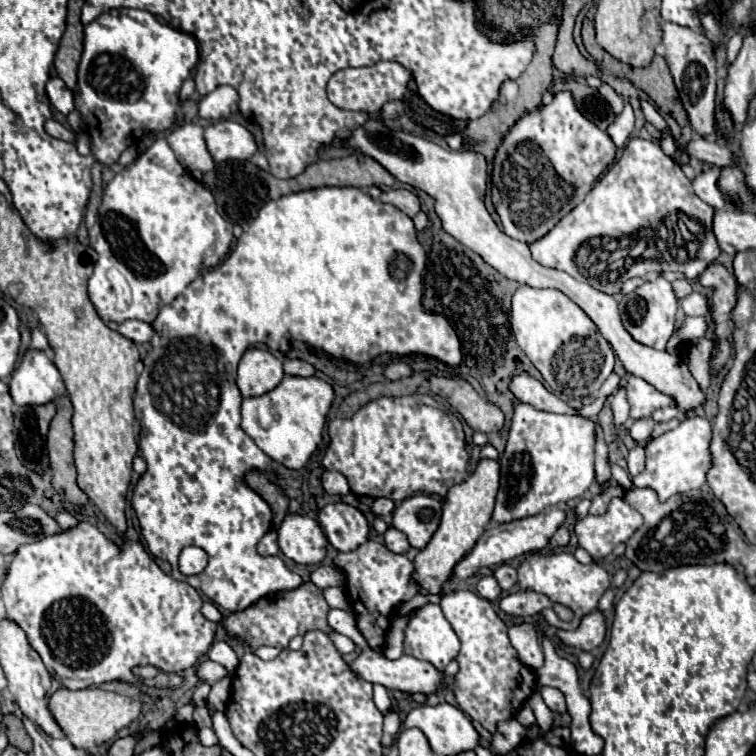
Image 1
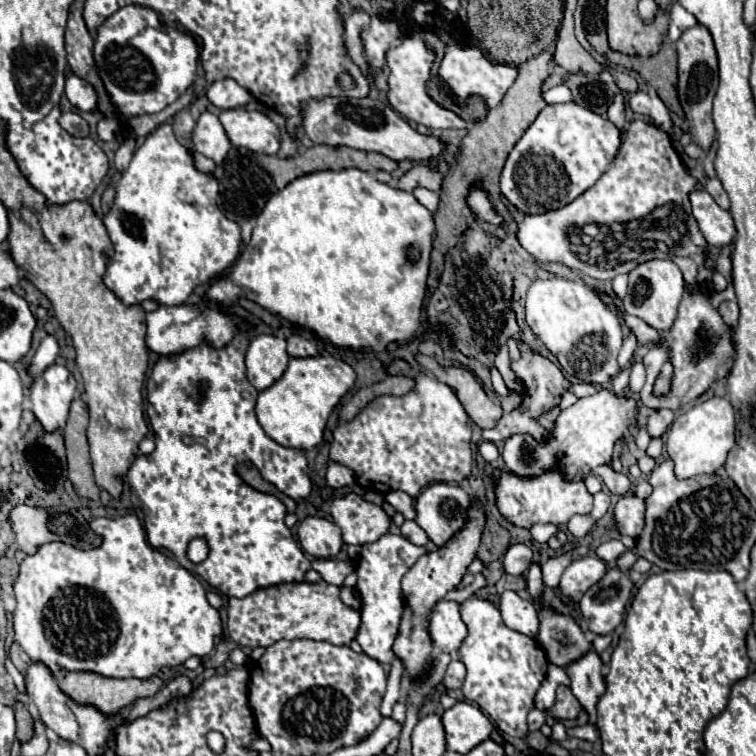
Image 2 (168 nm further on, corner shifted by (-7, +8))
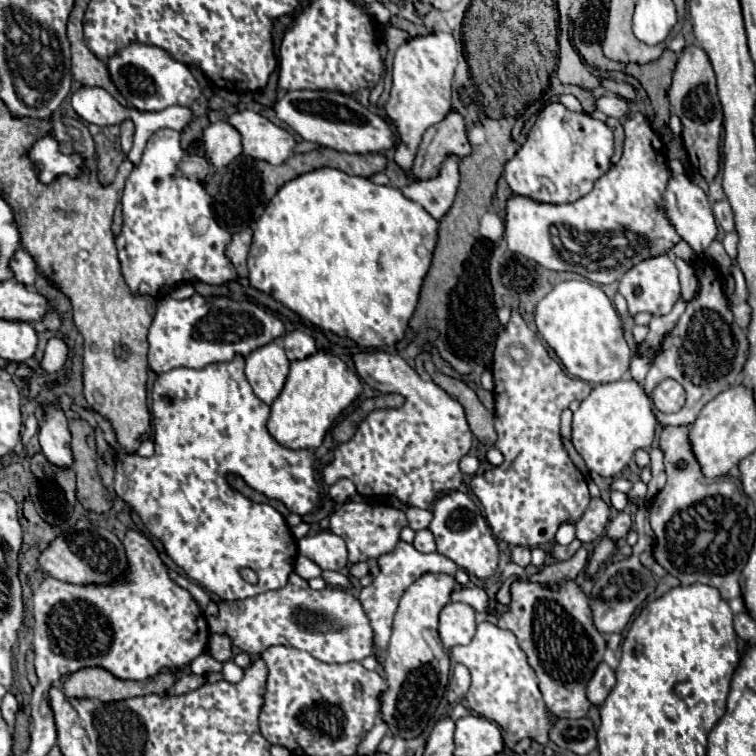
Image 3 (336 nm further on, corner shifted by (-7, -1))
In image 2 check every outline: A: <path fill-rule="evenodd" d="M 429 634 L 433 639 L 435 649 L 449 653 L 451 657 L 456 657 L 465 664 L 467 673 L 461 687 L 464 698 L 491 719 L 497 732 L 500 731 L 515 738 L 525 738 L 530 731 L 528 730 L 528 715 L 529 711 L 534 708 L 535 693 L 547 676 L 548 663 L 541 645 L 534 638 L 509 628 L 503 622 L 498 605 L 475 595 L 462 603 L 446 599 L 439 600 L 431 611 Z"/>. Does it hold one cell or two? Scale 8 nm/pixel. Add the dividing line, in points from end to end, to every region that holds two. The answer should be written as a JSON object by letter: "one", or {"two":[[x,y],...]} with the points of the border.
{"A":{"two":[[460,603],[460,618],[467,631],[456,650],[456,656]]}}

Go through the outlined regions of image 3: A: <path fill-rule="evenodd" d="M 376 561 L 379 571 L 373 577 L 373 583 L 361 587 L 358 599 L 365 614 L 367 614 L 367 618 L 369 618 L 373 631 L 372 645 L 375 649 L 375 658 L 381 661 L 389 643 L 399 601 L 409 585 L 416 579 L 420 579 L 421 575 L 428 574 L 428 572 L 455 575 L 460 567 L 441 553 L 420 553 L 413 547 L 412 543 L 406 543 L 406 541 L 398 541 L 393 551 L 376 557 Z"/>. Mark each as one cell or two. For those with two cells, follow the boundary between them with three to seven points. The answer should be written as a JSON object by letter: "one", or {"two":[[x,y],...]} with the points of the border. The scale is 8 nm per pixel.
{"A":"one"}

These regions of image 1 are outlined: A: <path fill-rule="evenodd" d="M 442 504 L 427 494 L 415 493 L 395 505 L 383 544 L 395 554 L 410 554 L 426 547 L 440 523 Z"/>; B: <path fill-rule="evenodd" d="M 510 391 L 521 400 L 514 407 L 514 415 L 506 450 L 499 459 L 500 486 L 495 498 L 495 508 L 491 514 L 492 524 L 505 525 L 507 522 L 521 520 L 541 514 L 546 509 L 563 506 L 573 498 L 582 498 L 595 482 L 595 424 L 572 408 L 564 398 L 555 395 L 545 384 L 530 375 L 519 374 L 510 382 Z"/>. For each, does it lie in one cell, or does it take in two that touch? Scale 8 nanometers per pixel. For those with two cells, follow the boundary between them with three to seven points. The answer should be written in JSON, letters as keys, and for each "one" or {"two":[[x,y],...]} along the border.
{"A":{"two":[[390,526],[398,529],[406,536],[411,549]]},"B":{"two":[[521,403],[529,403],[537,409],[544,411],[580,415]]}}

